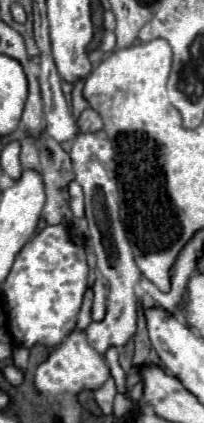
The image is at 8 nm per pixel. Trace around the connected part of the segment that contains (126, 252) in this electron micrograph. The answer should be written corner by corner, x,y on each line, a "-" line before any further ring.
79,134
71,146
71,164
73,176
81,184
85,192
85,216
89,222
89,236
97,256
97,268
105,276
109,286
107,296
107,312
101,322
91,322
87,326
89,344
97,344
97,352
105,354
111,346
123,348
137,332
137,294
135,284
141,278
141,272
133,260
131,244
125,236
125,228
119,220
119,196
117,196
117,180
115,180
115,152
107,134

